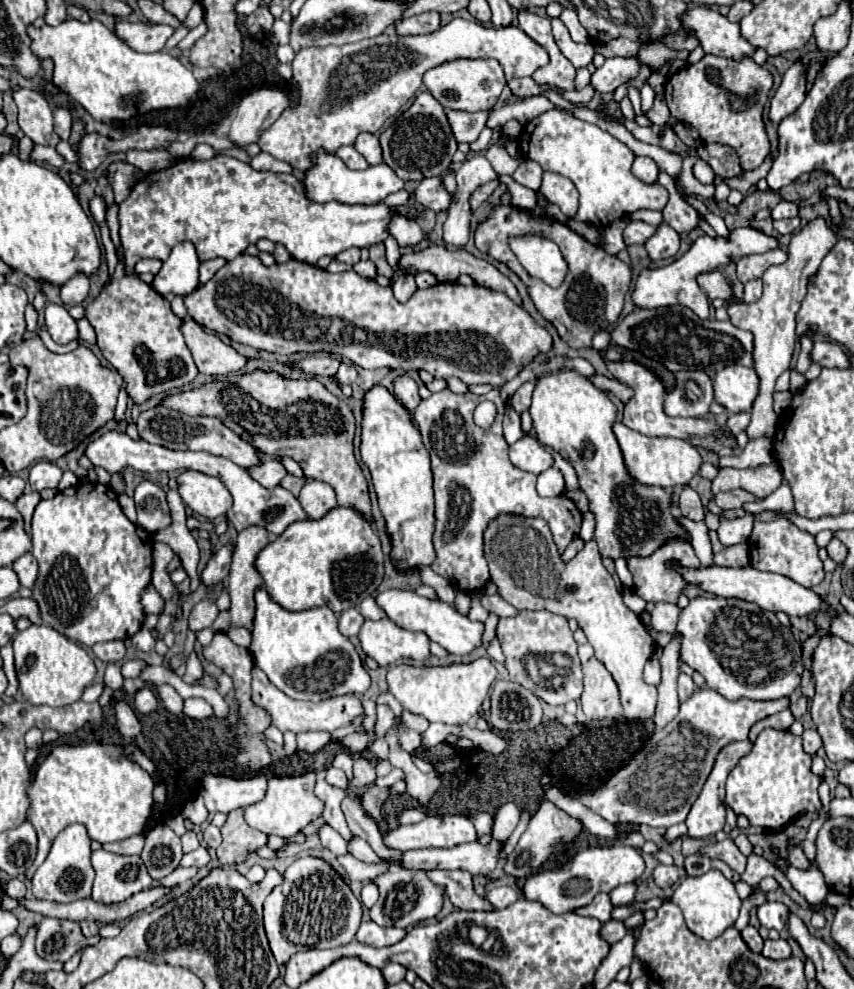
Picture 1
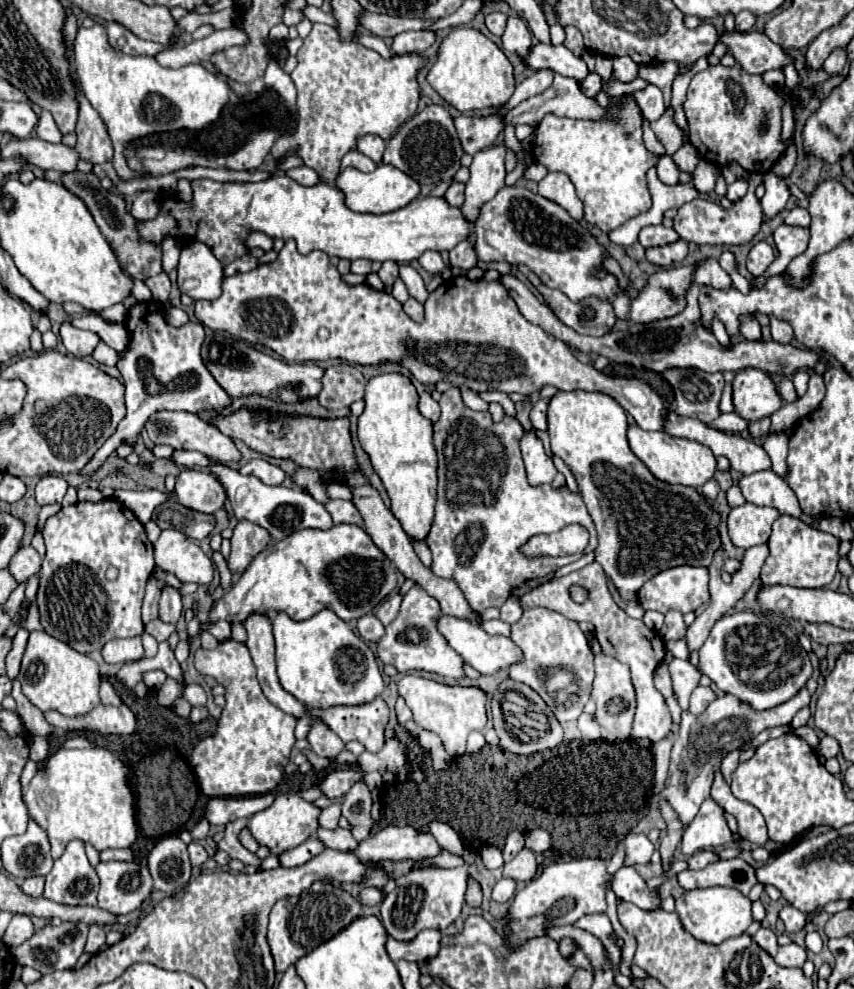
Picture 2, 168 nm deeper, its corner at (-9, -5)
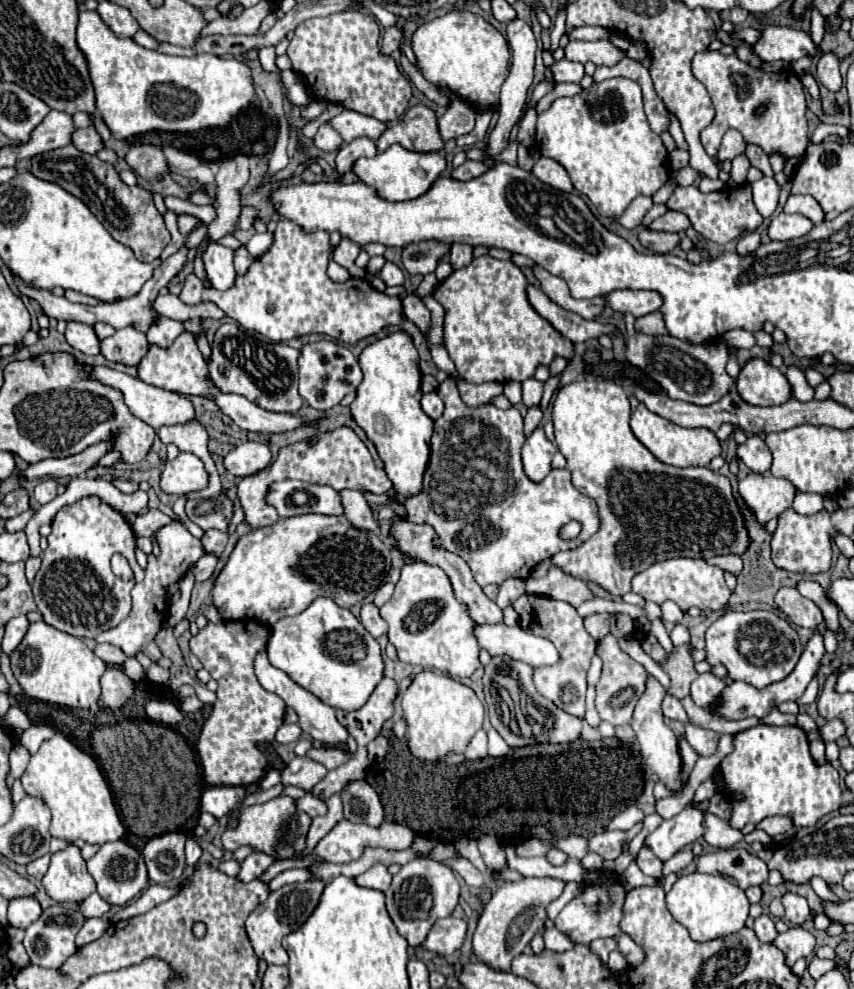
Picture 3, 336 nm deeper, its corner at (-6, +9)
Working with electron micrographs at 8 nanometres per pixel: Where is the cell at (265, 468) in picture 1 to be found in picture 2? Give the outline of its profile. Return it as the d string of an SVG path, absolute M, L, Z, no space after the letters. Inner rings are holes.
M251 459L249 463L245 463L239 469L239 473L241 475L253 475L253 477L261 479L265 485L281 485L285 479L285 473L265 459Z

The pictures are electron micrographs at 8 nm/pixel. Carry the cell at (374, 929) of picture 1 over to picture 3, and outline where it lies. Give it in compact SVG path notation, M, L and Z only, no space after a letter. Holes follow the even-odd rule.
M446 917L440 919L432 925L428 937L424 939L424 945L420 947L410 947L408 955L414 957L414 953L418 949L426 949L426 951L434 951L438 955L452 955L454 951L460 949L464 937L466 937L466 927L468 923L462 919L454 919L454 917Z

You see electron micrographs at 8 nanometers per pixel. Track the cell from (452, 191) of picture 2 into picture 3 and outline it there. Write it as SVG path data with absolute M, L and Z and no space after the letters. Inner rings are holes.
M466 161L460 167L452 169L452 179L456 179L456 181L470 181L474 177L480 177L486 171L488 171L488 167L482 165L480 161Z

